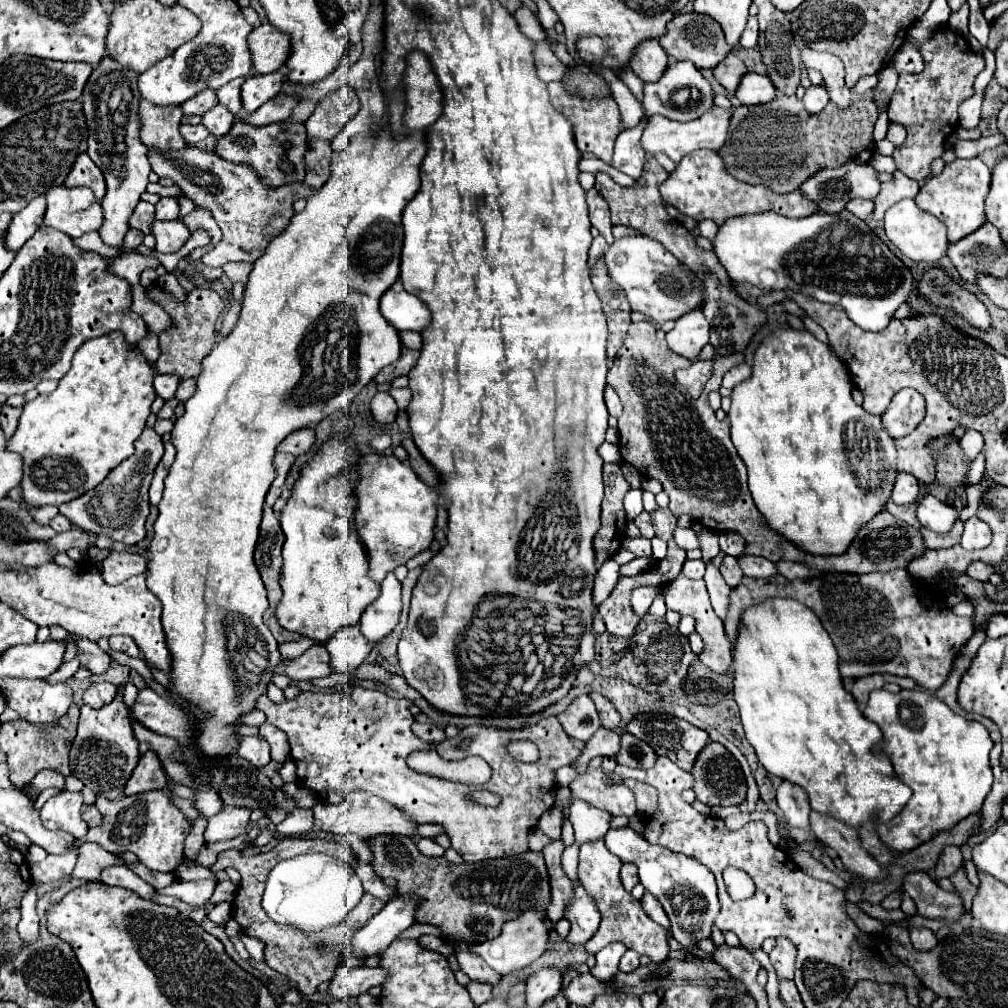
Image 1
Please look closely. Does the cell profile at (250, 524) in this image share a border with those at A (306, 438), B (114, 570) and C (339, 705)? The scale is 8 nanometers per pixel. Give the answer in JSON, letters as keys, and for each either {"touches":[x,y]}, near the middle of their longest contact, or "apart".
{"A":{"touches":[292,433]},"B":{"touches":[145,565]},"C":{"touches":[258,699]}}

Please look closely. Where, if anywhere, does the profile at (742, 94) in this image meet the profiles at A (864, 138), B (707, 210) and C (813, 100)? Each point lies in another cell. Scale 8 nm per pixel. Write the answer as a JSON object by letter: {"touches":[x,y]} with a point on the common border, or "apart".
{"A":{"touches":[760,103]},"B":"apart","C":"apart"}

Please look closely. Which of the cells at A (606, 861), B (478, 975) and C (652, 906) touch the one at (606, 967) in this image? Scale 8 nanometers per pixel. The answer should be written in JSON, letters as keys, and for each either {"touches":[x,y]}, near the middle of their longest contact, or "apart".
{"A":{"touches":[610,943]},"B":"apart","C":"apart"}

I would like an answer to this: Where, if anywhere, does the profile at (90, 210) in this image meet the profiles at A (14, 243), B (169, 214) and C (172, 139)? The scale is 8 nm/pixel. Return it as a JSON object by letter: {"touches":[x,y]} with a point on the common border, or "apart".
{"A":{"touches":[44,209]},"B":"apart","C":"apart"}

